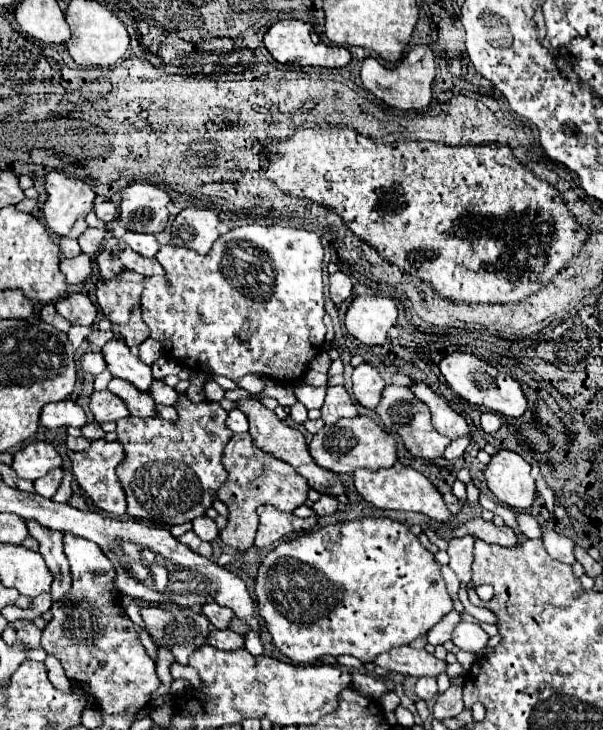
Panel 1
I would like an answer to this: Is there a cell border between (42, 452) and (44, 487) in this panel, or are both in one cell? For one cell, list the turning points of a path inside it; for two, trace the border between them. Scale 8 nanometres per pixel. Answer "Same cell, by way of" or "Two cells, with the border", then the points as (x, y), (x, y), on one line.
Two cells, with the border (33, 483), (35, 480), (38, 480), (39, 478), (46, 476), (47, 474), (49, 474), (49, 472), (52, 472), (55, 468), (62, 467)

